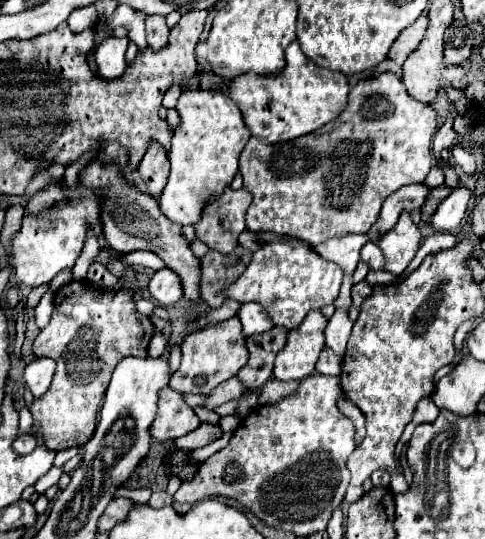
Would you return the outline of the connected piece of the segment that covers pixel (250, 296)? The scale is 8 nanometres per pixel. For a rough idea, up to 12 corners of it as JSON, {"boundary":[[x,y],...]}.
{"boundary":[[262,243],[228,297],[296,329],[336,301],[342,269],[308,245]]}

